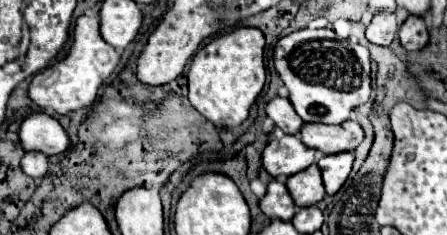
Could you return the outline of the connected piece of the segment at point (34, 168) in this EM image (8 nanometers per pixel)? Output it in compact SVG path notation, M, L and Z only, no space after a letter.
M28 152L28 154L24 154L20 168L30 178L42 178L48 172L48 156L44 156L40 152Z

